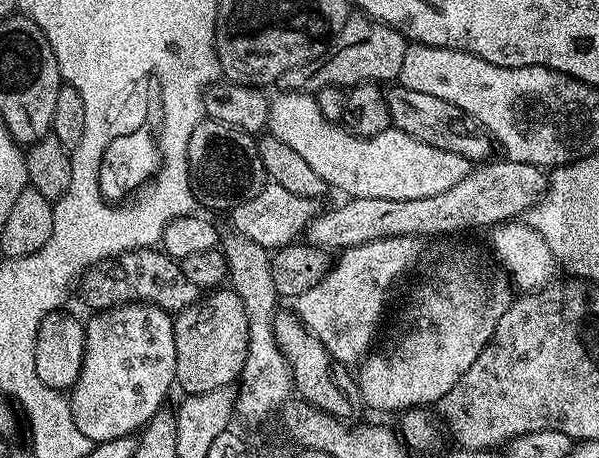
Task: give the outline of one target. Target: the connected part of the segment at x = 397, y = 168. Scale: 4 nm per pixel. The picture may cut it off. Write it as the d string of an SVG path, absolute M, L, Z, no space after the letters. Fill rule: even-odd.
M281 95L277 100L274 98L269 104L269 122L267 124L267 131L272 138L278 139L287 145L288 148L293 149L295 153L299 153L299 156L303 157L303 160L314 170L314 173L316 173L319 178L323 179L329 189L332 189L333 191L342 191L342 196L350 199L374 198L382 201L416 201L420 198L435 197L436 194L441 194L446 192L447 189L451 189L453 185L458 185L459 181L463 181L465 175L468 175L471 171L470 160L464 159L461 155L440 151L431 145L421 143L413 138L412 135L406 134L405 131L390 129L373 136L371 139L361 140L354 135L350 135L349 132L345 130L344 126L337 125L337 127L332 127L331 124L325 123L324 117L321 116L320 109L317 108L316 101L309 95Z

